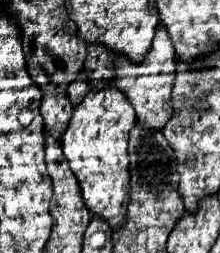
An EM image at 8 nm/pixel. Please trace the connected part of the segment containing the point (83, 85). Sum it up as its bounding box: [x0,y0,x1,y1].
[68,79,90,103]

